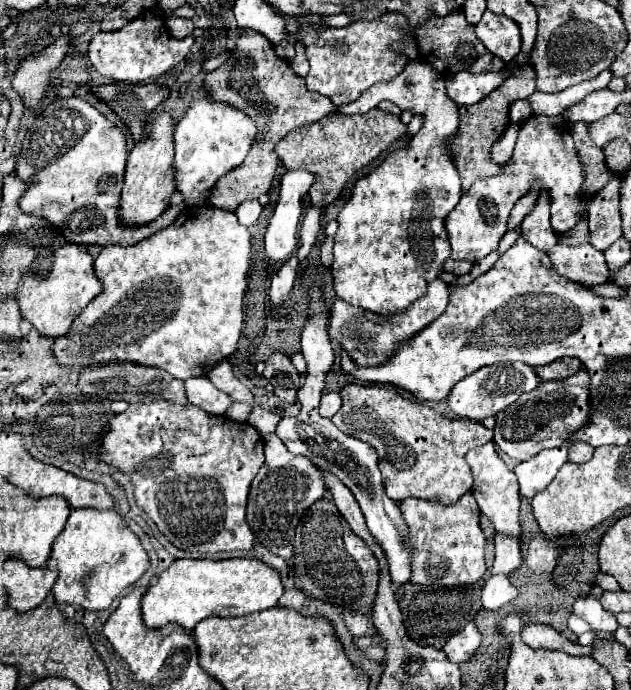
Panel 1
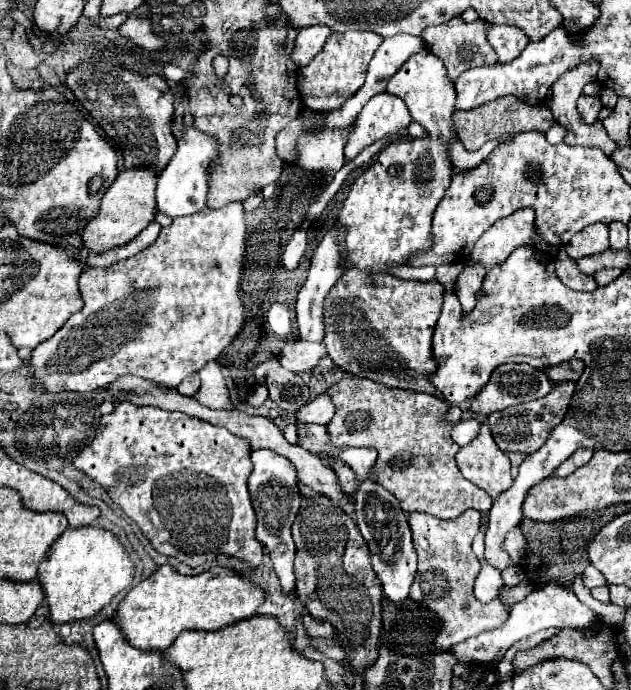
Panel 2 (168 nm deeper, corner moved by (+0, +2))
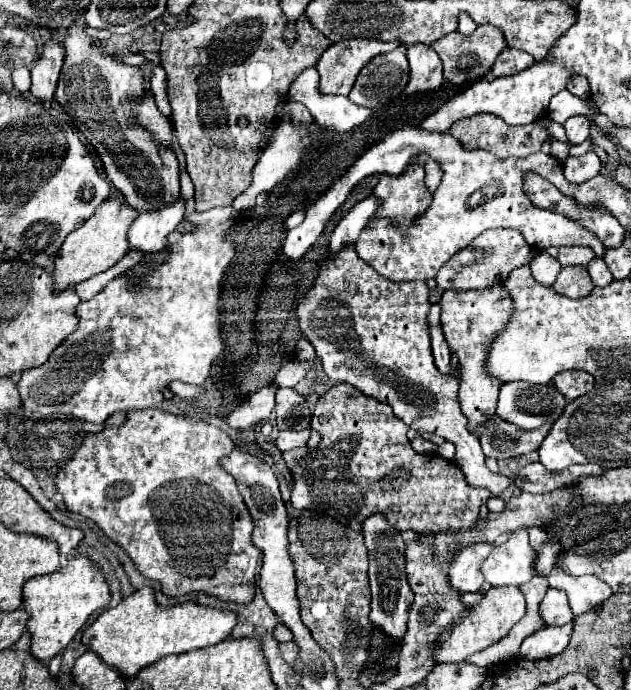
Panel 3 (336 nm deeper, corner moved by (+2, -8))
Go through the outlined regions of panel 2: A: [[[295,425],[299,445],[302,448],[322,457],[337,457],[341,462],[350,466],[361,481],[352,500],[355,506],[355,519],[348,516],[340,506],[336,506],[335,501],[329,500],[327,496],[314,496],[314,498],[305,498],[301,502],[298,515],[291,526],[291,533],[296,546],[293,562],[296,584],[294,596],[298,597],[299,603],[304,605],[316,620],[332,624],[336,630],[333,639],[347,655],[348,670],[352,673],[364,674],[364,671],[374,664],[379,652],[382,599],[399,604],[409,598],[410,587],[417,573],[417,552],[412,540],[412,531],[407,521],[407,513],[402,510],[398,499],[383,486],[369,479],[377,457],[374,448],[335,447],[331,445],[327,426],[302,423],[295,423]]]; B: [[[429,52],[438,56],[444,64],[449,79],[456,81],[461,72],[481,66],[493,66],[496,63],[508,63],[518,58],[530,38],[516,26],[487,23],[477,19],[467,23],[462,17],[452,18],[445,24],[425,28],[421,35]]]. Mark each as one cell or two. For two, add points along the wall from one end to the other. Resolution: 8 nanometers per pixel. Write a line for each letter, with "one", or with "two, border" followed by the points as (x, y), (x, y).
A: two, border (355, 519), (356, 527), (369, 551), (371, 567), (379, 581), (384, 597)
B: two, border (487, 23), (485, 30), (486, 39), (494, 50), (498, 62)

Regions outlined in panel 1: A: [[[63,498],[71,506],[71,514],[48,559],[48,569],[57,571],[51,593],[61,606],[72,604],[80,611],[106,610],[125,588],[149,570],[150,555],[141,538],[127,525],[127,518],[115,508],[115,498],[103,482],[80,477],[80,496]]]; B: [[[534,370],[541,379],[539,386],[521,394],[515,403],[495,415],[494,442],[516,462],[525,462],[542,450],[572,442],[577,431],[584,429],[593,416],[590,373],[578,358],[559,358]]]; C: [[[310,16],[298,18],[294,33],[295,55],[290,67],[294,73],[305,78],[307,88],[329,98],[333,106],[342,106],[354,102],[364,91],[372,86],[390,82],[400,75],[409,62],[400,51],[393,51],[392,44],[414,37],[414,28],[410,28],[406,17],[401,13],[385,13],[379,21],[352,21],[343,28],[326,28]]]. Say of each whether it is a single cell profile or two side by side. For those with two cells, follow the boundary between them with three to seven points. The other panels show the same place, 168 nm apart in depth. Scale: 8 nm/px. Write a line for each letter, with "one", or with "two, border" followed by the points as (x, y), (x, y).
A: two, border (114, 507), (92, 508), (71, 509)
B: two, border (582, 367), (568, 377), (541, 381)
C: two, border (296, 42), (303, 46), (305, 58), (309, 65), (305, 77)

